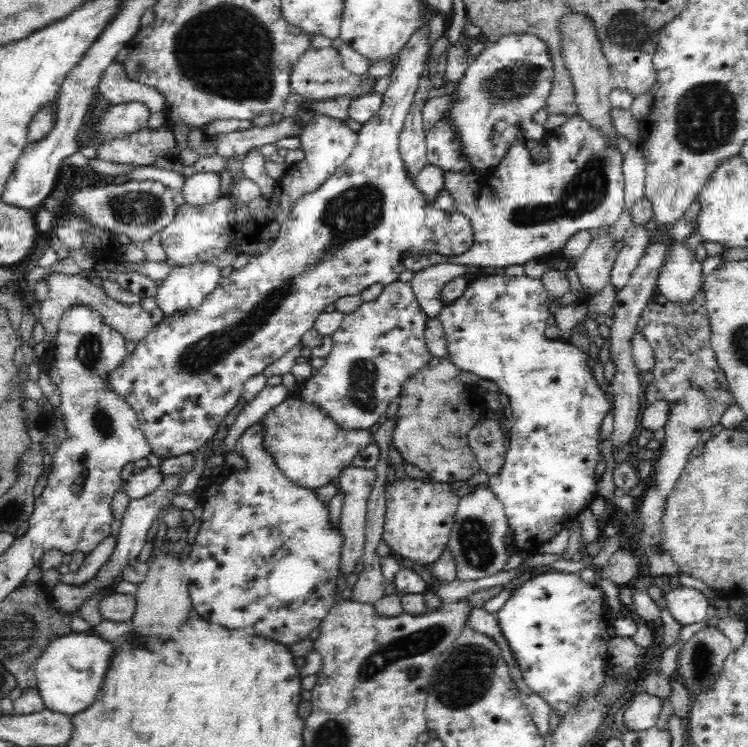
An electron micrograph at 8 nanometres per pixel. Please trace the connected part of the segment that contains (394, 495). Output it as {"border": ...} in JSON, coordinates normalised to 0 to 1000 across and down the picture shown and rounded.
{"border":[[[545,639],[516,648],[515,656],[512,722],[524,739],[559,756],[575,759],[586,750],[600,724],[604,696],[614,675],[614,665],[607,661],[608,655],[599,647],[580,643],[559,644]]]}

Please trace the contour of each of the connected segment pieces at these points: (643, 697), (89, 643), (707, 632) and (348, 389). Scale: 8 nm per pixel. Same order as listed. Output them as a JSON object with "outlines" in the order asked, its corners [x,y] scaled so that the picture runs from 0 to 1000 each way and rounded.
{"outlines":[[[[864,925],[850,928],[836,944],[834,969],[841,977],[874,973],[885,949],[884,936]]],[[[94,846],[70,857],[48,885],[47,906],[55,937],[63,950],[98,960],[118,949],[139,913],[150,876],[154,874],[150,857],[139,857],[127,846]]],[[[960,839],[937,842],[918,857],[905,876],[905,894],[922,941],[941,924],[951,922],[979,870],[973,853]]],[[[532,375],[521,378],[521,380],[513,383],[511,391],[500,402],[485,403],[481,410],[469,419],[460,422],[455,439],[444,447],[445,465],[440,475],[434,479],[434,489],[426,494],[425,501],[421,505],[413,506],[405,517],[398,522],[398,529],[405,531],[408,538],[413,541],[421,541],[426,544],[429,549],[440,558],[455,574],[472,576],[472,574],[493,574],[495,570],[501,568],[504,562],[513,557],[519,544],[523,538],[532,537],[532,530],[537,522],[540,510],[557,495],[561,495],[567,489],[575,485],[579,478],[572,469],[568,456],[568,439],[570,439],[571,423],[570,419],[561,412],[556,398],[553,396],[551,384],[547,378],[535,378]]]]}

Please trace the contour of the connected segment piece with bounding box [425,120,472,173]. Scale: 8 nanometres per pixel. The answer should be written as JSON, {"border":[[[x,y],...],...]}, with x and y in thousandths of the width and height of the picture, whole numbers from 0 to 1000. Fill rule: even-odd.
{"border":[[[594,161],[580,167],[578,182],[570,185],[570,209],[575,221],[604,230],[631,232],[631,221],[615,207],[615,190],[608,185],[607,174]],[[591,171],[591,177],[586,177]]]}

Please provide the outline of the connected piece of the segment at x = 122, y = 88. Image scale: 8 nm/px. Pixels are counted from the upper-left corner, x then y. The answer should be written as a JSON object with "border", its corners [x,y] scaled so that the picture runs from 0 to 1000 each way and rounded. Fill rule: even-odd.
{"border":[[[154,80],[138,94],[130,115],[131,130],[142,131],[146,141],[187,137],[202,151],[214,150],[221,139],[217,126],[207,118],[176,108],[166,96],[164,84]]]}

